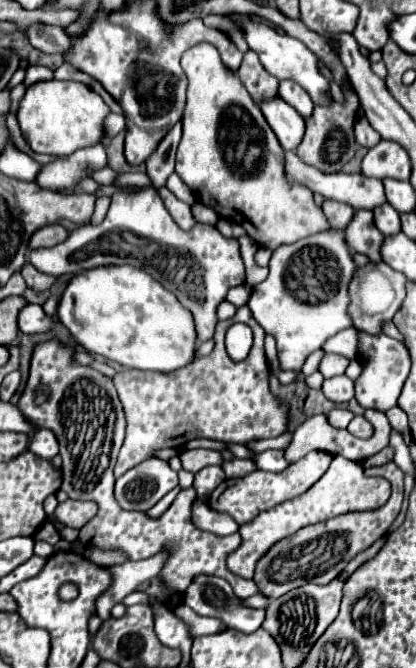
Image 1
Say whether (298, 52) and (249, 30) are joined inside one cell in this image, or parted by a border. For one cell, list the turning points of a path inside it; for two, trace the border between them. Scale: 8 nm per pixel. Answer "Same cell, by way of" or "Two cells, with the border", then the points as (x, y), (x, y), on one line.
Same cell, by way of (273, 49)

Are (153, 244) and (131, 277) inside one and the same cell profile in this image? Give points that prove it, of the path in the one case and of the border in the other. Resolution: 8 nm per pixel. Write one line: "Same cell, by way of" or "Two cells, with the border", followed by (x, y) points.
Two cells, with the border (93, 268), (121, 264), (133, 265), (148, 272), (169, 292)

